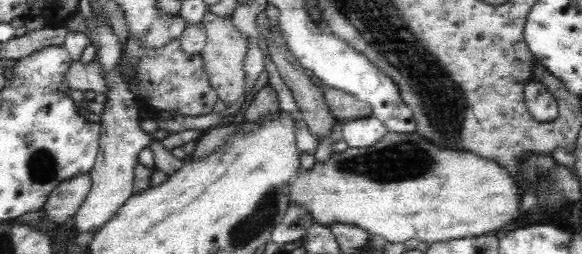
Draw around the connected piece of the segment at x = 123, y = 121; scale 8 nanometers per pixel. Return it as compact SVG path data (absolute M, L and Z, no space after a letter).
M93 18L93 30L86 34L95 42L97 54L99 54L100 66L104 70L104 78L108 84L107 102L101 115L101 132L99 154L96 156L94 168L91 170L90 178L92 188L86 200L74 214L72 228L76 233L97 232L111 217L116 216L119 208L131 196L134 196L135 165L138 161L139 152L147 147L152 138L163 140L172 132L166 129L158 129L153 133L146 133L139 127L139 116L141 106L135 100L135 93L127 87L126 79L122 76L121 55L122 43L115 36L114 29L105 24L105 20Z

